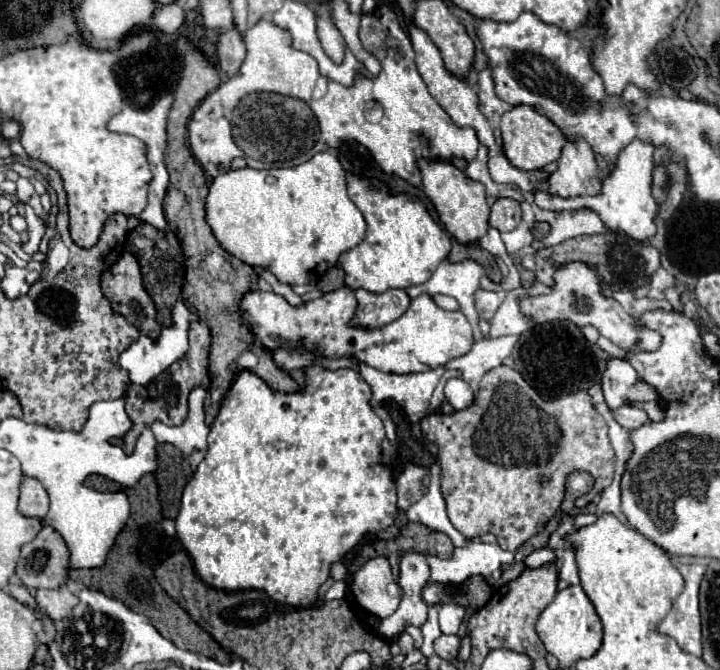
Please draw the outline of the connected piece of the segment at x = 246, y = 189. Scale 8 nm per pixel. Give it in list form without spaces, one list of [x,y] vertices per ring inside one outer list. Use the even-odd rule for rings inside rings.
[[[319,152],[295,168],[243,168],[221,174],[209,188],[207,224],[229,254],[273,272],[289,286],[317,284],[343,252],[363,242],[367,232],[363,214],[347,196],[345,170],[329,152]]]

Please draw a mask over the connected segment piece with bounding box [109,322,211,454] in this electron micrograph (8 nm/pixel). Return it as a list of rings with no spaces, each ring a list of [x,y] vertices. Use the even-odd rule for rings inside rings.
[[[191,322],[189,326],[189,350],[187,354],[171,364],[163,374],[157,376],[157,400],[151,400],[147,396],[147,388],[145,386],[129,386],[123,400],[125,400],[125,410],[127,410],[127,416],[131,418],[133,422],[133,428],[131,432],[123,438],[123,440],[118,440],[118,438],[113,438],[109,442],[113,445],[119,445],[123,448],[125,454],[133,453],[133,444],[135,440],[139,438],[141,430],[147,428],[151,422],[159,420],[167,426],[179,426],[183,424],[183,420],[187,418],[187,396],[193,388],[201,386],[201,388],[209,388],[211,386],[211,376],[209,376],[209,346],[211,346],[211,336],[209,336],[209,328],[207,324],[203,322]]]

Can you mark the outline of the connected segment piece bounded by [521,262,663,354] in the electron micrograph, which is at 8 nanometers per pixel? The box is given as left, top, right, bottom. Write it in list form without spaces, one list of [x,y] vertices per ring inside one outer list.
[[[571,262],[567,266],[561,266],[555,274],[555,286],[551,288],[551,294],[545,296],[533,296],[525,298],[521,302],[521,310],[525,316],[533,318],[535,322],[551,322],[559,318],[567,318],[569,322],[575,322],[575,326],[591,324],[599,330],[601,336],[611,340],[615,346],[631,352],[653,352],[661,346],[663,336],[655,330],[649,330],[637,322],[637,318],[629,316],[619,302],[613,298],[605,298],[599,288],[599,276],[591,266],[583,266],[583,262]]]

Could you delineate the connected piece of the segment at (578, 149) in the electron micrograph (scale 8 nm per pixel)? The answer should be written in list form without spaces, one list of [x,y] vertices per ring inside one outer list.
[[[567,142],[557,170],[547,178],[549,194],[561,198],[595,196],[601,192],[599,166],[591,146],[585,142]]]

